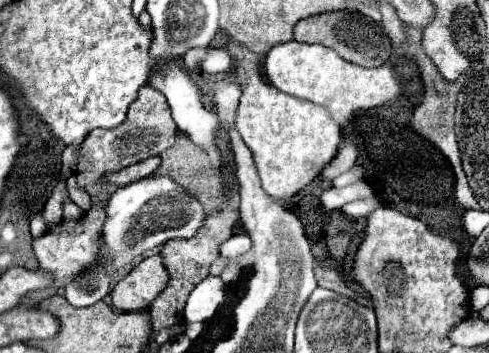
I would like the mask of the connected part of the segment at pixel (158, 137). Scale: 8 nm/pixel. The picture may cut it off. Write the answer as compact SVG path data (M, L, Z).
M143 86L139 90L139 98L129 106L129 114L123 124L111 130L93 130L85 142L81 144L81 156L75 166L75 180L79 188L91 188L105 182L105 176L111 172L119 172L131 164L137 164L149 156L159 156L167 148L173 146L177 136L177 126L171 118L169 104L159 90L151 86Z

